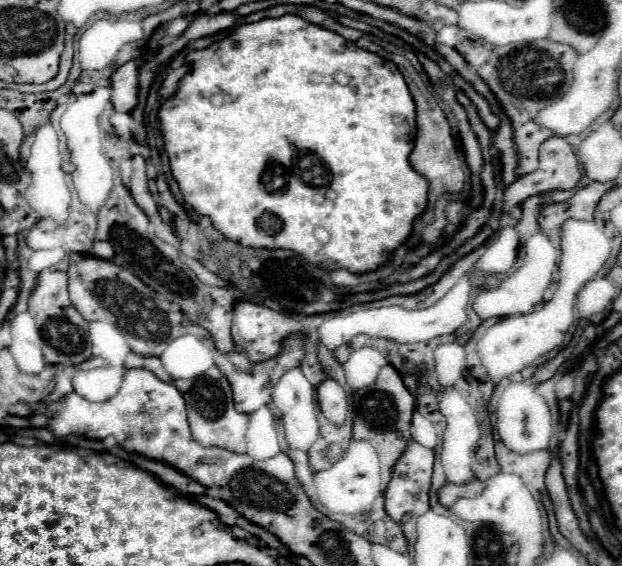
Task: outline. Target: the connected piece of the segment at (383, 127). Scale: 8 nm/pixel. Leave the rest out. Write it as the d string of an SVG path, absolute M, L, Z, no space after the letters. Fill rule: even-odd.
M283 15L279 19L261 19L257 23L241 25L213 47L205 51L191 51L187 55L187 63L191 71L181 79L179 91L163 103L159 109L159 119L173 177L185 195L183 199L199 215L211 217L215 229L231 241L253 249L289 249L299 253L305 261L327 271L347 269L351 273L369 273L389 263L393 251L411 237L415 219L421 217L427 209L427 181L423 175L417 175L409 163L415 137L415 103L395 63L375 53L363 51L335 31L313 25L297 15ZM337 73L343 73L351 79L339 83L335 79ZM213 93L223 97L221 105L211 103Z

